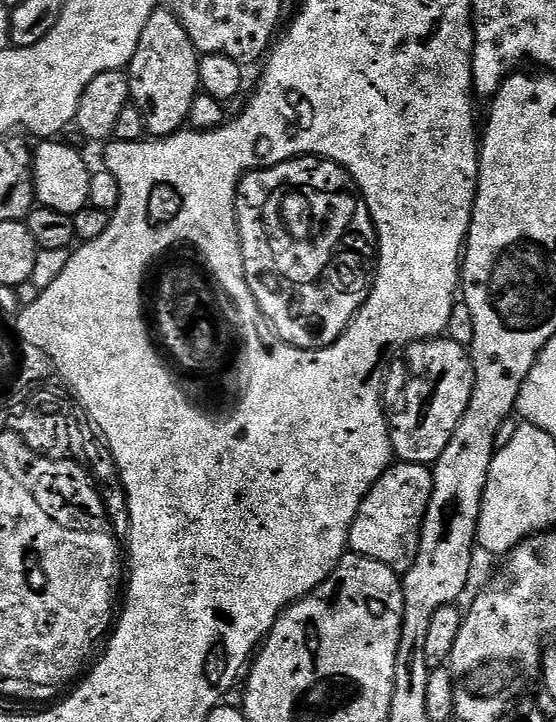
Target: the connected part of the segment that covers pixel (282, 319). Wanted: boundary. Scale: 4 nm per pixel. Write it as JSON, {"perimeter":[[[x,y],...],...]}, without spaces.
{"perimeter":[[[298,156],[294,160],[275,164],[273,168],[250,172],[240,179],[240,186],[236,189],[236,225],[240,231],[246,282],[276,335],[296,348],[325,348],[333,344],[352,323],[361,306],[368,301],[368,293],[372,290],[374,279],[374,257],[378,252],[376,227],[372,224],[372,216],[364,205],[364,197],[352,183],[352,177],[333,160],[321,160],[319,156]]]}

